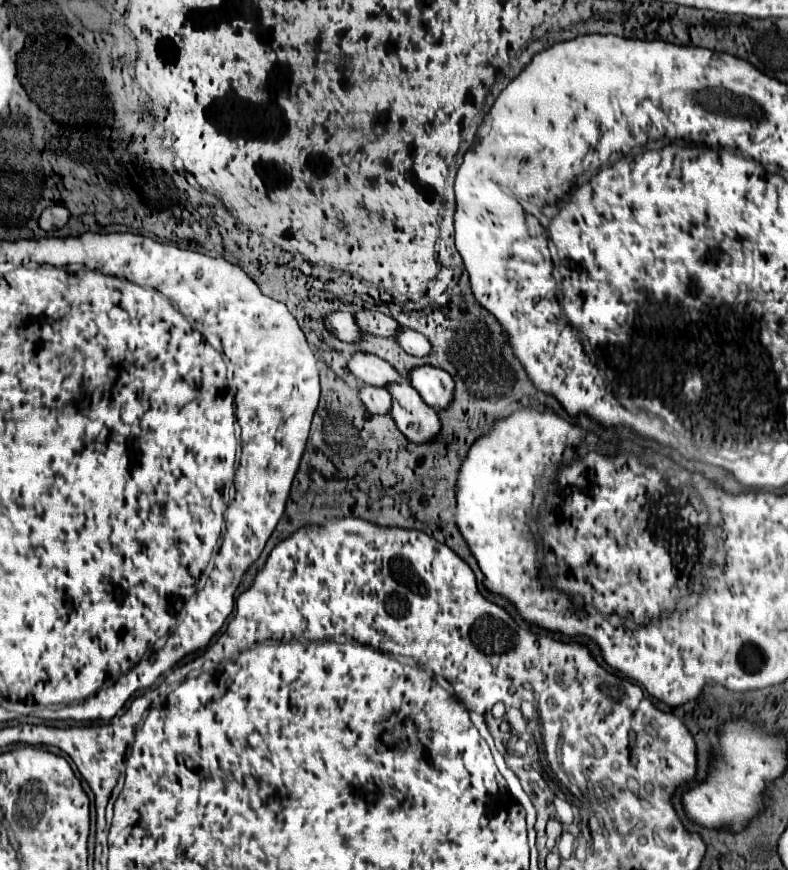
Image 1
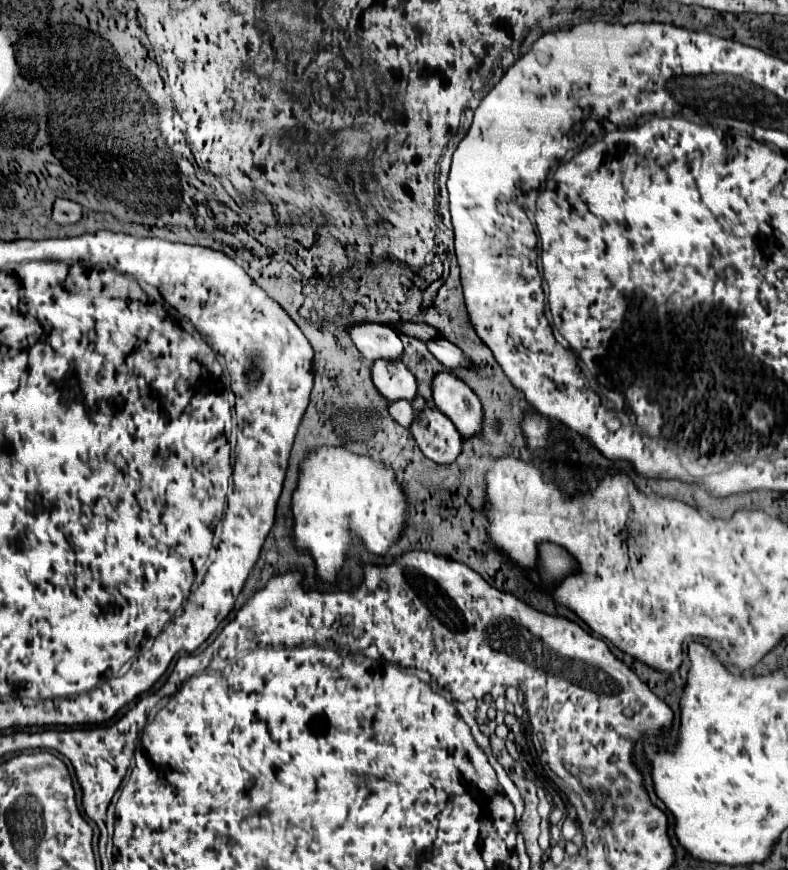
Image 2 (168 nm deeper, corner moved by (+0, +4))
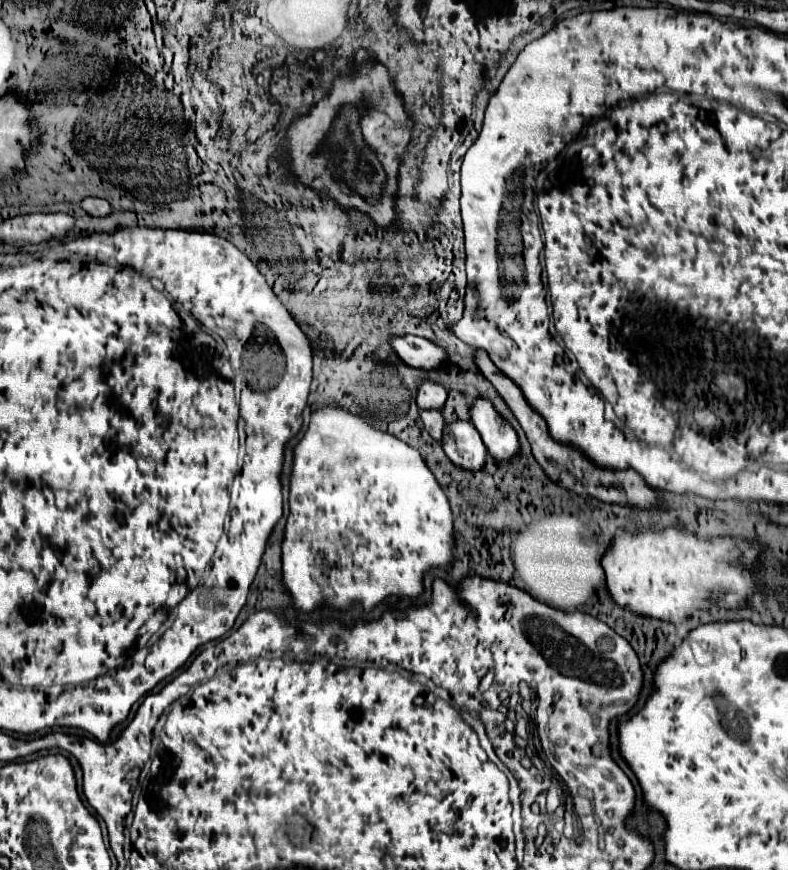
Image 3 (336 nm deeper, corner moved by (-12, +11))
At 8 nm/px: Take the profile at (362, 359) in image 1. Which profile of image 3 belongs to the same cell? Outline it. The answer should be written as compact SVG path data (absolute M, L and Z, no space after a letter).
M430 379L416 381L416 403L420 409L440 409L446 401L446 389Z

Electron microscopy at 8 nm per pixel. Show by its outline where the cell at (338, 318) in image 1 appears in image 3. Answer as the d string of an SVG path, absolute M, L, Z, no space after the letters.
M404 335L404 337L392 337L390 339L392 349L396 349L396 355L412 367L422 369L438 369L444 367L448 361L448 355L442 347L436 343L416 337L416 335Z

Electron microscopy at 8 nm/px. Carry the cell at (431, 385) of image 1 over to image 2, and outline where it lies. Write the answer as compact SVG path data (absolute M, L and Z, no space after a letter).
M442 372L434 376L432 390L436 408L454 422L464 438L472 438L474 434L482 432L480 426L484 422L484 412L480 400L462 380Z

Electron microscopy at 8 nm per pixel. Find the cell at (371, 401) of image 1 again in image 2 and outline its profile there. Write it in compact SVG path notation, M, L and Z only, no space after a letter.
M404 400L392 402L392 404L390 404L390 414L392 414L392 418L394 418L400 426L404 426L404 428L410 428L410 424L416 420L416 412L414 412L412 404L410 404L410 402L404 402Z

